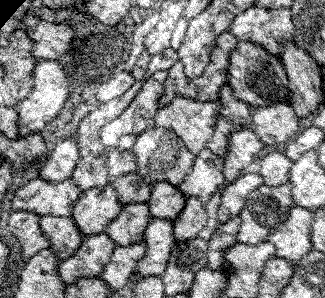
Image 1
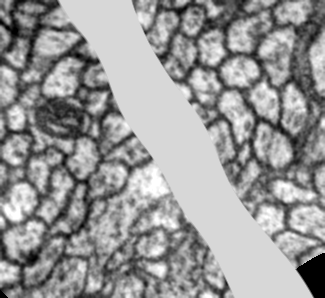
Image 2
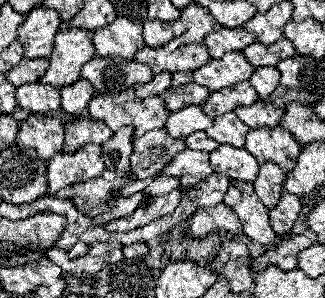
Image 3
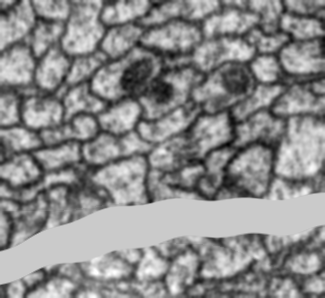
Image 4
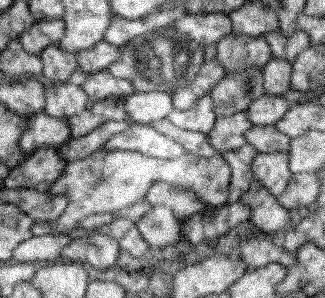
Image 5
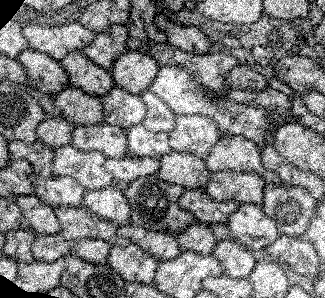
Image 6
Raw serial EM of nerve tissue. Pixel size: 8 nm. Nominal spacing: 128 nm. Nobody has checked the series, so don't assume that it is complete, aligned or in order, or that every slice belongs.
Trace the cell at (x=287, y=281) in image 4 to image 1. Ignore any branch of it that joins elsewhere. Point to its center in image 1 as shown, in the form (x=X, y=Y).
(x=19, y=153)

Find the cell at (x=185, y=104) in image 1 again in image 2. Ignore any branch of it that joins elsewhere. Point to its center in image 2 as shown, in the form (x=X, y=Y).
(x=75, y=214)

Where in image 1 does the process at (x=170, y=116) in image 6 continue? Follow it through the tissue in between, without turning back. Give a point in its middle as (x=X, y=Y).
(x=129, y=188)

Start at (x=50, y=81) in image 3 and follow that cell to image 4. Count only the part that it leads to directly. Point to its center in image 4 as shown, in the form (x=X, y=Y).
(x=84, y=31)

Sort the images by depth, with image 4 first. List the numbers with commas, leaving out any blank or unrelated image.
4, 5, 2, 6, 3, 1

